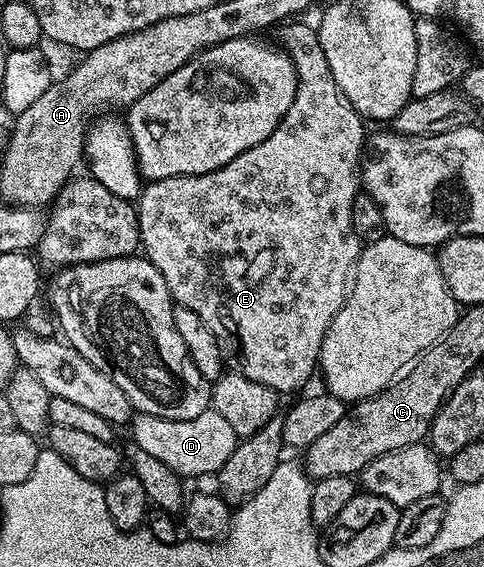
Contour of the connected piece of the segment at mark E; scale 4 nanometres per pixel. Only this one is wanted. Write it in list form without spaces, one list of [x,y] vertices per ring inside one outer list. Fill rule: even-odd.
[[[290,22],[281,29],[281,47],[292,58],[298,75],[298,89],[292,106],[288,106],[288,114],[252,150],[244,150],[232,162],[228,162],[220,170],[209,172],[203,176],[177,176],[147,183],[138,199],[138,230],[146,259],[150,260],[164,278],[171,299],[179,306],[193,310],[204,319],[204,324],[215,334],[218,345],[225,357],[235,356],[237,371],[247,376],[252,382],[260,382],[274,389],[279,394],[294,392],[301,384],[310,380],[319,367],[318,355],[322,352],[324,334],[328,326],[342,309],[348,295],[348,285],[352,280],[354,264],[362,253],[364,243],[353,229],[353,200],[360,193],[360,161],[368,139],[367,125],[364,117],[342,97],[341,90],[336,86],[336,78],[332,78],[332,70],[328,70],[328,58],[324,58],[324,50],[320,50],[317,31],[302,22]]]

